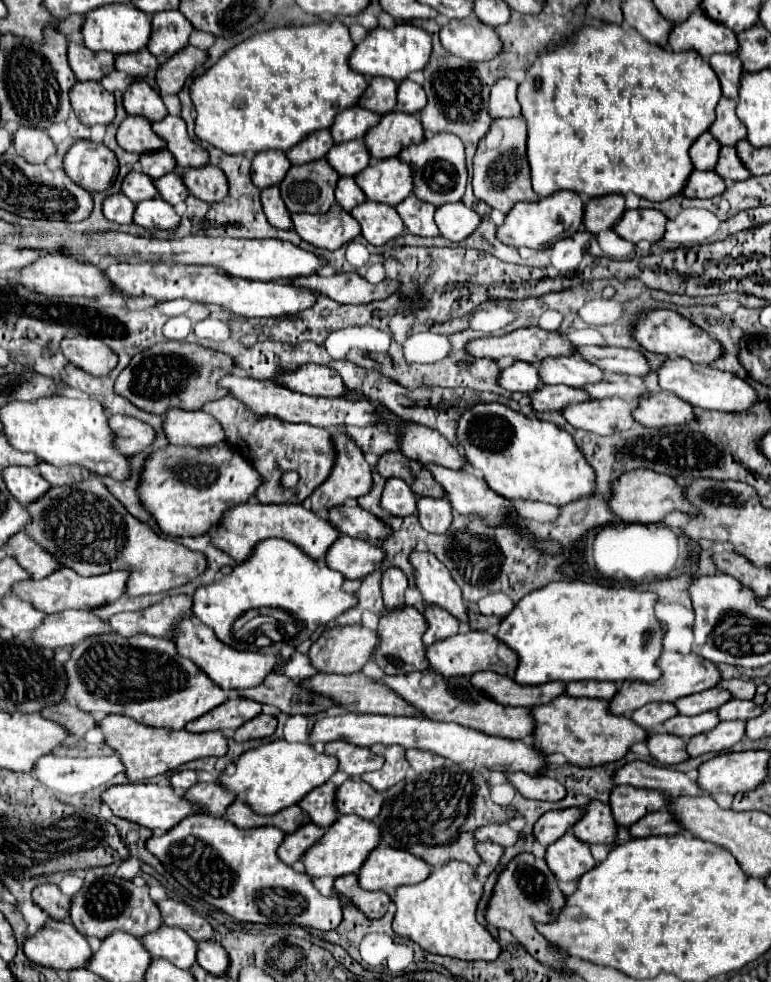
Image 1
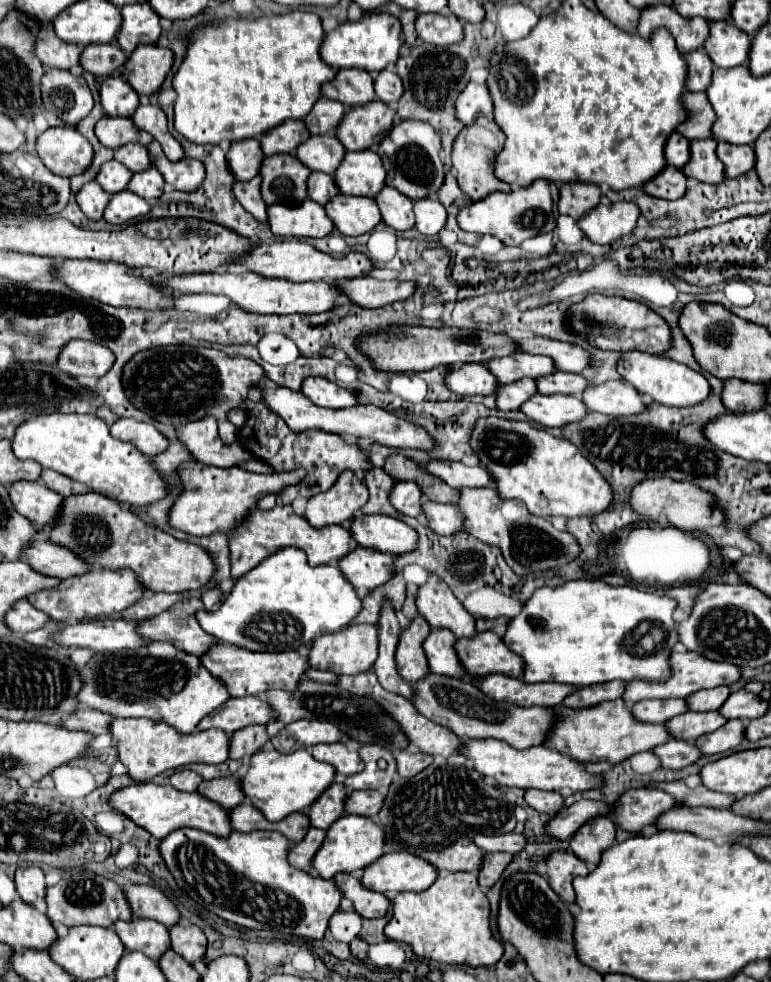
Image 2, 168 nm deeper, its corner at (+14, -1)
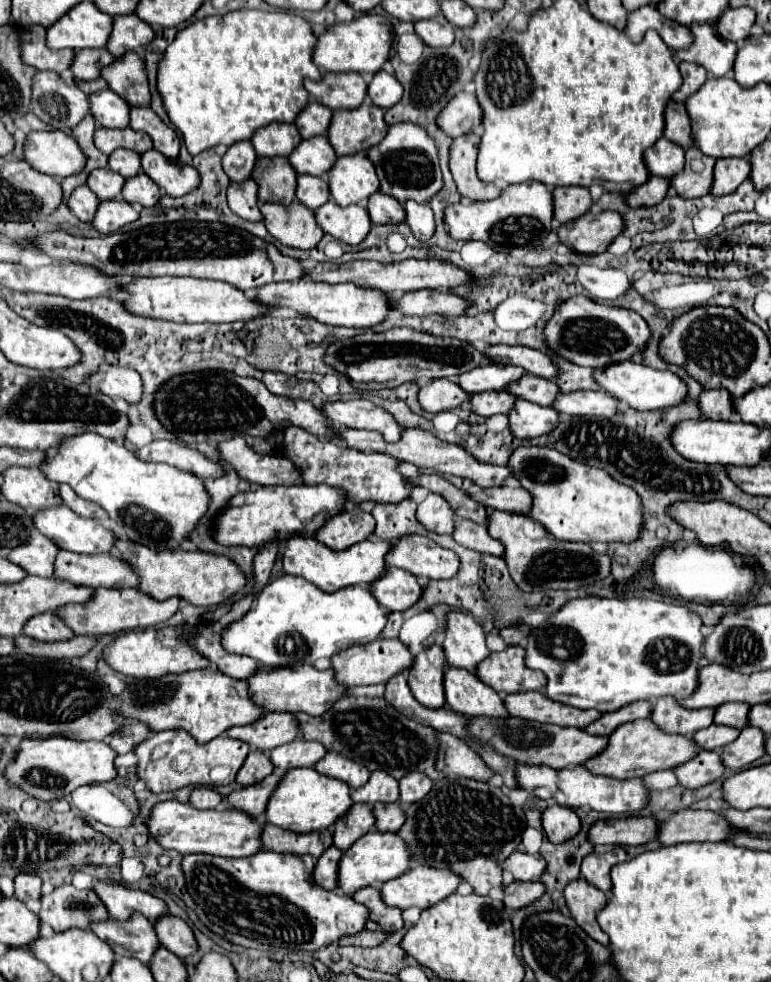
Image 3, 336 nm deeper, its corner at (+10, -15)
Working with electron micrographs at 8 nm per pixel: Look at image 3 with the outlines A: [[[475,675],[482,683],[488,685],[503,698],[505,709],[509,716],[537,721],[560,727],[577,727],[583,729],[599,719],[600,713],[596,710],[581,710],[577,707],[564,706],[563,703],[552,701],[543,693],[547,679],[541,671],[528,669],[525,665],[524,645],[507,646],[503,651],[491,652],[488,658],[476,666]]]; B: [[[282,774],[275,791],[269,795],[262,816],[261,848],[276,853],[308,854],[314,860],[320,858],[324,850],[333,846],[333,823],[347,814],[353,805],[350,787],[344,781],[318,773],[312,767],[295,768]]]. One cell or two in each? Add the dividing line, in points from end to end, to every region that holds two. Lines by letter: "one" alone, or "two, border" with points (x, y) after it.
A: two, border (542, 692), (538, 689), (518, 691), (512, 692), (503, 698)
B: two, border (264, 822), (276, 824), (293, 832), (331, 829)

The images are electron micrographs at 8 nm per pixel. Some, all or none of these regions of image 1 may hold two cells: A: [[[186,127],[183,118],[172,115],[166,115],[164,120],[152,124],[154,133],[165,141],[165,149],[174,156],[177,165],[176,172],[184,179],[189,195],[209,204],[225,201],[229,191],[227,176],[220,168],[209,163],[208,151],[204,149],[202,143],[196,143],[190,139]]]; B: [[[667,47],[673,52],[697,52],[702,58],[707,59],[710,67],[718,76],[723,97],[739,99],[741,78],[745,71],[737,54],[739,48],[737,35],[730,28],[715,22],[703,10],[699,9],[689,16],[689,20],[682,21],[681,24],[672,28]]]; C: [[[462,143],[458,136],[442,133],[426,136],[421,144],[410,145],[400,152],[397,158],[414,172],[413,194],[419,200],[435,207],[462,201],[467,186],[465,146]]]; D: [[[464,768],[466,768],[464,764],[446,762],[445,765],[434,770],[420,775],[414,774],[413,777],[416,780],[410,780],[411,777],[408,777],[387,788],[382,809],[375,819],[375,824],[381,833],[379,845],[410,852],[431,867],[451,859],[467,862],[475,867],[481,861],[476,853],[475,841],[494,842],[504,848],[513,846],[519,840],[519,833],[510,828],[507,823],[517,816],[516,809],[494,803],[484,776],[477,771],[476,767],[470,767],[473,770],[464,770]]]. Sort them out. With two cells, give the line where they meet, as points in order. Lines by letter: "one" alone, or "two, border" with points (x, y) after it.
A: two, border (208, 163), (200, 167), (177, 167)
B: two, border (736, 53), (717, 53), (707, 59)
C: one
D: two, border (507, 822), (491, 822), (479, 825), (473, 831), (475, 840)

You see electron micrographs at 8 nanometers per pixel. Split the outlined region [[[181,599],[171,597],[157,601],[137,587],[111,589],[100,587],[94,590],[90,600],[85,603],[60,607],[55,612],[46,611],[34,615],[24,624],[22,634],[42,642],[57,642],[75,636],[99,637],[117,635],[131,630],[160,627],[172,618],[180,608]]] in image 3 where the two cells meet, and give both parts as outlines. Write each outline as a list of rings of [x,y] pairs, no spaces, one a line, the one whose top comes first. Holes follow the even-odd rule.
[[[100,587],[94,590],[90,600],[85,603],[71,604],[55,610],[67,627],[71,627],[75,636],[99,637],[101,635],[117,635],[131,630],[160,627],[172,618],[180,608],[181,599],[171,597],[157,601],[137,587],[111,589]]]
[[[46,611],[34,615],[24,624],[22,634],[42,642],[64,641],[75,637],[74,631],[55,612]]]

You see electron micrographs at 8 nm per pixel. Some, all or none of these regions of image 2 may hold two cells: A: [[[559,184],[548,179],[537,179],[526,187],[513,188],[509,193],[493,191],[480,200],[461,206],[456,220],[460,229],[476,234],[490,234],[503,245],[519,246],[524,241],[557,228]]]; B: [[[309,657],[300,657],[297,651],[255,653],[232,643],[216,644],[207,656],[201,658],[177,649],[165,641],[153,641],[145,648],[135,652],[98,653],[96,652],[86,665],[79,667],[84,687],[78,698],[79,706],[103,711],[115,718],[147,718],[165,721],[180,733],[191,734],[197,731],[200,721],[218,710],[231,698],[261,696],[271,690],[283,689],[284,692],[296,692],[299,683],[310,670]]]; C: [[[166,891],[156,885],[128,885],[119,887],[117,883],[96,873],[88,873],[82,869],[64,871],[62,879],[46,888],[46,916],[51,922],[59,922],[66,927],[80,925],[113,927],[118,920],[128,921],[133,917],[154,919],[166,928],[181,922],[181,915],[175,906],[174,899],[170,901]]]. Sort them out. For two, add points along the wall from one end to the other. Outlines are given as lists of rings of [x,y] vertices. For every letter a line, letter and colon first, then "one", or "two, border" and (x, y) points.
A: one
B: two, border (201, 658), (203, 665), (225, 684), (231, 697)
C: two, border (122, 888), (125, 901), (133, 916)

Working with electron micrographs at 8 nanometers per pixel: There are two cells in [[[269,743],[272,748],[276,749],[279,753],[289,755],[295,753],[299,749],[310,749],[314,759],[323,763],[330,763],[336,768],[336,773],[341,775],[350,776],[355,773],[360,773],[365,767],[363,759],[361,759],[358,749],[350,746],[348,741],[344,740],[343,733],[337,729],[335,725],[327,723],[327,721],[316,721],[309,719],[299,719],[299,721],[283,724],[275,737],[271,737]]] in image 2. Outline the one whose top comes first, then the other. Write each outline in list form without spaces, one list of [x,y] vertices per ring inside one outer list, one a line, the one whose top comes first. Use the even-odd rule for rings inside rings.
[[[299,719],[283,724],[269,743],[279,753],[289,755],[299,749],[311,749],[320,743],[336,743],[344,740],[343,733],[327,721]]]
[[[346,740],[336,741],[336,743],[320,743],[314,745],[310,752],[317,761],[330,763],[334,766],[337,774],[355,775],[364,769],[365,764],[358,753],[358,749],[353,747],[352,751],[346,745],[350,746]]]

